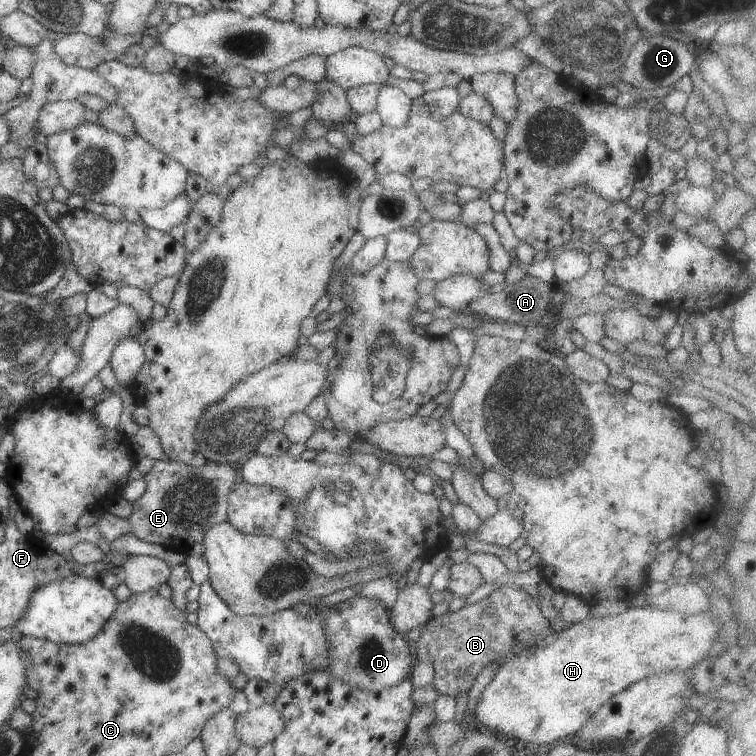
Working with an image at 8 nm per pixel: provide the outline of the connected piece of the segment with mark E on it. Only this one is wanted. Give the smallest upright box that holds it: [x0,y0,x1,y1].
[97,461,236,555]

